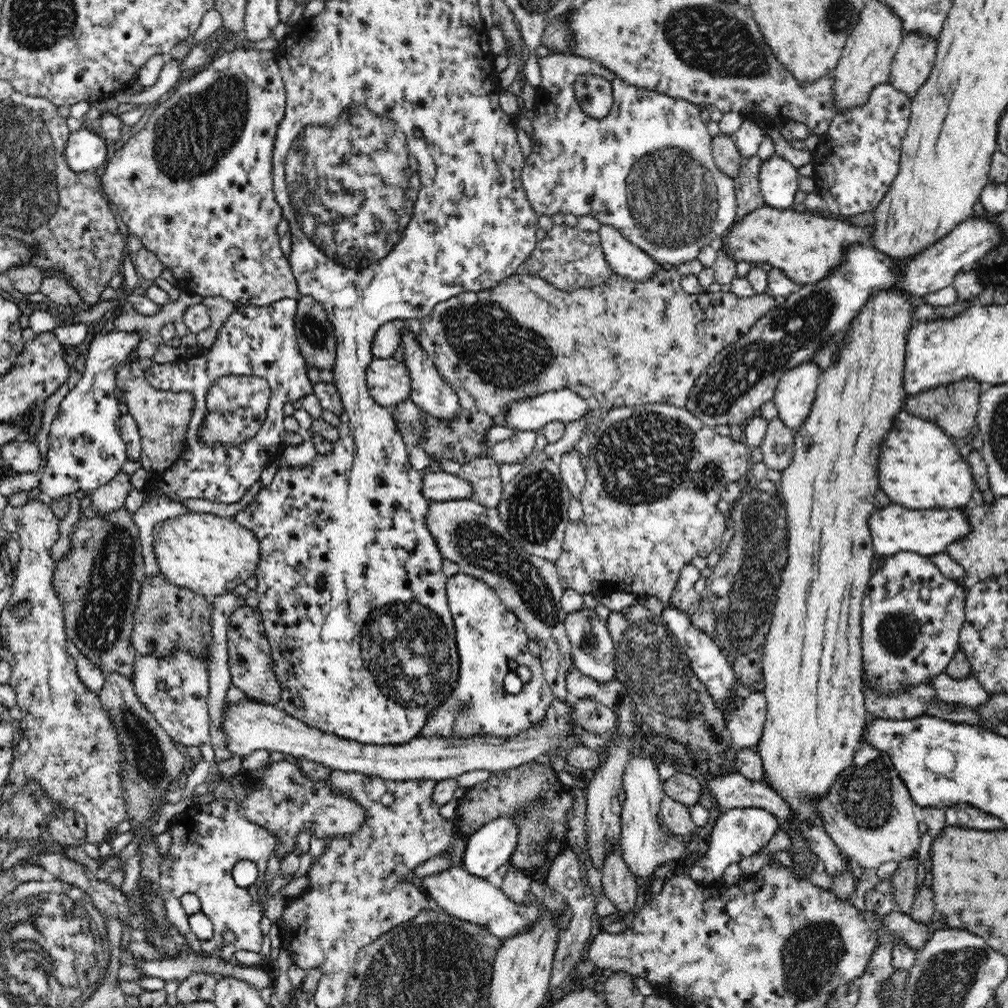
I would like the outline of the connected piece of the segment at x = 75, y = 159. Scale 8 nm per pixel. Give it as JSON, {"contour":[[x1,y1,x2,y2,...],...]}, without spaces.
{"contour":[[87,125,68,136,64,151,68,166,76,172,97,170,106,162,108,156,106,139,100,132,92,130]]}

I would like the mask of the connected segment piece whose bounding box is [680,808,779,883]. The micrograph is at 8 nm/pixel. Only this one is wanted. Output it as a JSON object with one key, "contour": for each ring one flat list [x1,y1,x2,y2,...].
{"contour":[[732,808,723,812,713,825,706,853,698,857,689,867,682,868,680,873,686,874,698,883,721,882,722,873,728,865,739,864,744,858,750,858,768,846,768,842,777,832,778,823,774,814,762,808]]}

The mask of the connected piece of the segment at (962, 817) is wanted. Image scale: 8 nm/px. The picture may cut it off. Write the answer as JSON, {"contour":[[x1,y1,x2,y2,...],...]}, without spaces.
{"contour":[[958,805,945,811,946,826,958,825,976,830,1005,830,1007,826,996,816,988,815,968,805]]}

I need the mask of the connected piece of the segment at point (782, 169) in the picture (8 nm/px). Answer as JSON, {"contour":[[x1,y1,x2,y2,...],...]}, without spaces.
{"contour":[[780,156,762,163,759,185,765,204,777,209,790,209,798,192,798,169]]}

